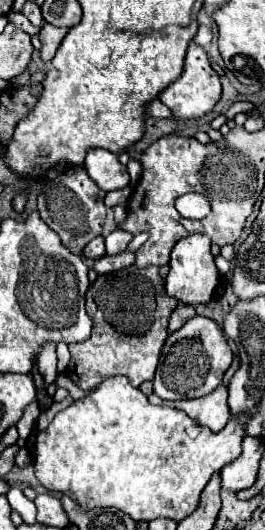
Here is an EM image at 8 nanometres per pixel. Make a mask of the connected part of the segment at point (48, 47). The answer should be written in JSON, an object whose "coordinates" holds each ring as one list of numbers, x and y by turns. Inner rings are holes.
{"coordinates":[[44,23,42,25,42,31,40,31,40,41,42,41,42,49,40,49,40,59,48,65,52,61,52,57,56,55,56,49,60,47,64,35,68,33,66,27,54,27,54,25,48,25]]}

